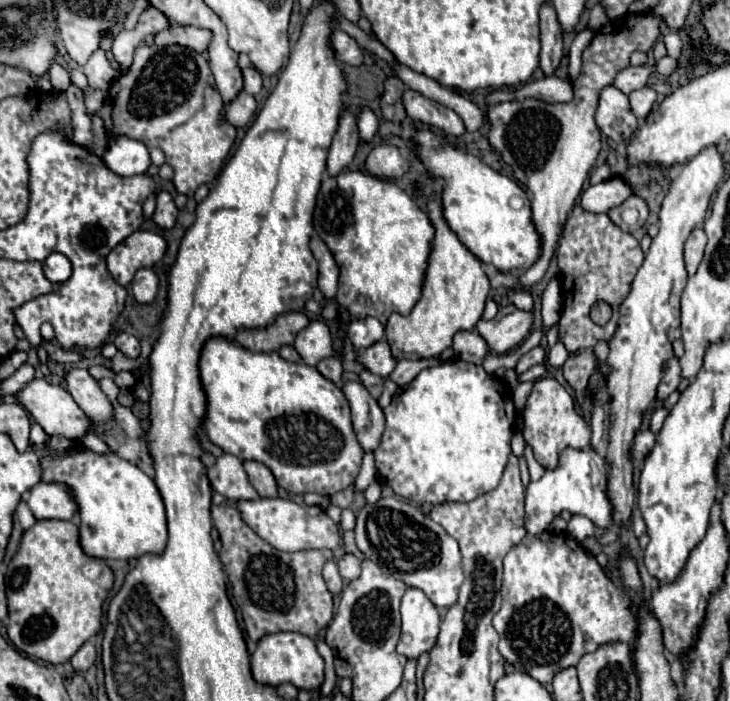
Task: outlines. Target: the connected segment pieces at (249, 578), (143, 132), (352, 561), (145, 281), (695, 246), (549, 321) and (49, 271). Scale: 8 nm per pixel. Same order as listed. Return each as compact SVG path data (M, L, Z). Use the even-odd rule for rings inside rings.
M224 502L220 506L212 506L212 520L214 526L220 532L220 540L222 540L222 550L220 550L220 560L224 564L224 570L228 574L228 580L232 584L232 594L236 604L242 610L242 618L244 618L244 626L246 632L252 640L260 640L266 634L274 634L274 632L300 632L304 636L310 636L312 640L316 638L316 634L328 626L328 622L332 620L334 614L334 606L332 606L332 594L326 588L326 582L322 578L322 566L326 562L326 558L332 558L330 550L300 550L300 552L280 552L276 548L272 548L268 542L264 542L240 516L238 508L232 506L230 502Z
M138 46L132 66L110 86L104 106L96 112L104 120L108 136L128 136L146 146L160 148L166 162L174 168L172 182L176 190L186 196L194 196L200 184L214 182L236 138L234 126L218 122L224 104L216 88L208 84L208 78L210 68L206 58L186 46ZM194 116L192 128L180 128L194 120Z
M344 554L344 558L338 560L338 568L340 568L340 576L348 582L360 576L360 560L354 554Z
M142 268L136 272L134 280L132 280L132 294L138 302L146 304L152 302L154 296L158 294L158 276L152 268Z
M694 228L684 244L684 262L686 262L688 276L694 276L698 264L702 262L704 248L706 248L706 234L702 228Z
M552 276L552 280L548 282L548 286L546 286L544 294L542 294L542 320L544 320L546 328L550 328L552 324L558 322L560 308L562 308L560 280L558 280L558 276Z
M52 252L46 260L44 260L44 274L50 282L54 284L62 284L72 276L72 264L70 260L60 254L60 252Z

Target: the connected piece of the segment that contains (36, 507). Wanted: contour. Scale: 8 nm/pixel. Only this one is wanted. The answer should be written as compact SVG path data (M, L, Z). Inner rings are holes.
M38 482L26 494L26 504L36 520L70 520L76 514L76 504L64 484Z

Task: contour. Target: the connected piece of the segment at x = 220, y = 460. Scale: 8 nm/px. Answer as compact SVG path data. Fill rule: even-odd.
M222 454L208 468L208 480L212 490L230 500L256 500L258 494L250 486L242 462L232 454Z

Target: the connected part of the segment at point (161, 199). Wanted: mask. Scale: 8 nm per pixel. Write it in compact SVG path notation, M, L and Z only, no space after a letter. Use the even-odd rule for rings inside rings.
M158 192L156 196L156 212L152 216L152 220L160 226L160 228L172 228L176 224L176 216L178 216L178 208L172 200L172 196L168 192Z

